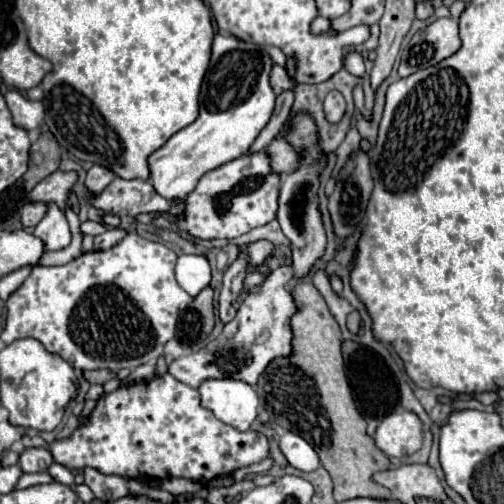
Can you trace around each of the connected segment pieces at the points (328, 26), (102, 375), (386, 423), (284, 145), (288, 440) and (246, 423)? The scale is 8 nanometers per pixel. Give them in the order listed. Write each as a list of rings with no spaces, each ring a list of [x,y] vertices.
[[[318,16],[318,18],[312,22],[312,32],[314,32],[314,34],[328,34],[328,36],[338,34],[338,32],[332,28],[332,20],[330,20],[330,18],[322,18],[322,16]]]
[[[92,370],[92,372],[84,372],[84,378],[90,384],[104,384],[104,382],[116,378],[116,374],[114,372],[108,372],[108,370]]]
[[[392,412],[378,424],[374,442],[386,456],[410,456],[422,448],[422,422],[414,412]]]
[[[288,122],[284,126],[284,130],[280,132],[280,136],[266,146],[266,152],[272,156],[272,168],[276,168],[276,172],[280,172],[280,174],[288,174],[288,172],[296,170],[298,162],[300,162],[300,156],[294,152],[294,148],[288,146],[288,142],[284,142],[286,128],[288,128]]]
[[[286,432],[280,438],[280,450],[286,456],[288,464],[294,466],[296,470],[314,472],[320,466],[320,460],[318,460],[314,448],[306,440],[302,440],[300,436],[296,436],[292,432]]]
[[[206,380],[198,392],[204,408],[240,432],[250,430],[258,416],[258,394],[240,380]]]

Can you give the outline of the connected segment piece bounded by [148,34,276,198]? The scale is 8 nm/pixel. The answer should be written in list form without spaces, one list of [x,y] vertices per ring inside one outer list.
[[[214,36],[212,60],[200,92],[200,116],[190,126],[176,132],[148,160],[152,172],[150,180],[160,196],[188,196],[204,172],[240,158],[250,150],[274,112],[276,94],[270,84],[272,66],[272,56],[258,44],[238,40],[236,36]]]

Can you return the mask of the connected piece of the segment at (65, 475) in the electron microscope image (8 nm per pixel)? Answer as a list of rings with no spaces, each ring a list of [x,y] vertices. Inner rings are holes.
[[[54,462],[50,468],[48,468],[48,474],[60,482],[60,484],[66,484],[66,486],[74,486],[74,472],[70,472],[68,468],[60,466],[58,462]]]

